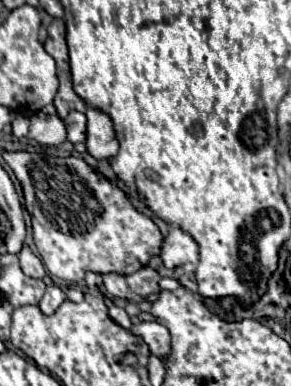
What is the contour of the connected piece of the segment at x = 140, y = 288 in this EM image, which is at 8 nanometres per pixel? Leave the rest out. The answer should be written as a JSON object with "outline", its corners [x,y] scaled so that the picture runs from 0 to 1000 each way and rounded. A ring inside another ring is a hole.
{"outline":[[[485,694],[471,699],[464,710],[443,710],[436,715],[436,736],[450,746],[450,756],[464,762],[485,762],[485,767],[505,767],[505,762],[526,762],[526,756],[546,756],[546,710],[526,699],[526,694]]]}

